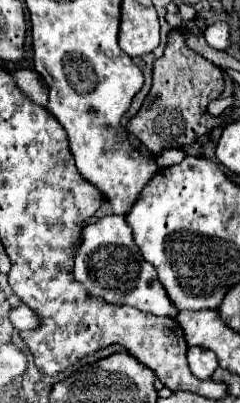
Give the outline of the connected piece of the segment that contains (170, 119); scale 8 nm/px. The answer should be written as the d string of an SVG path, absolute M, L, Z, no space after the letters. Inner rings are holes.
M172 29L164 55L154 61L152 89L140 111L128 121L126 131L138 137L152 155L158 155L170 147L190 145L196 137L212 131L216 125L222 123L222 117L212 117L206 111L206 105L216 99L224 89L220 71L220 67L186 47L180 29Z

